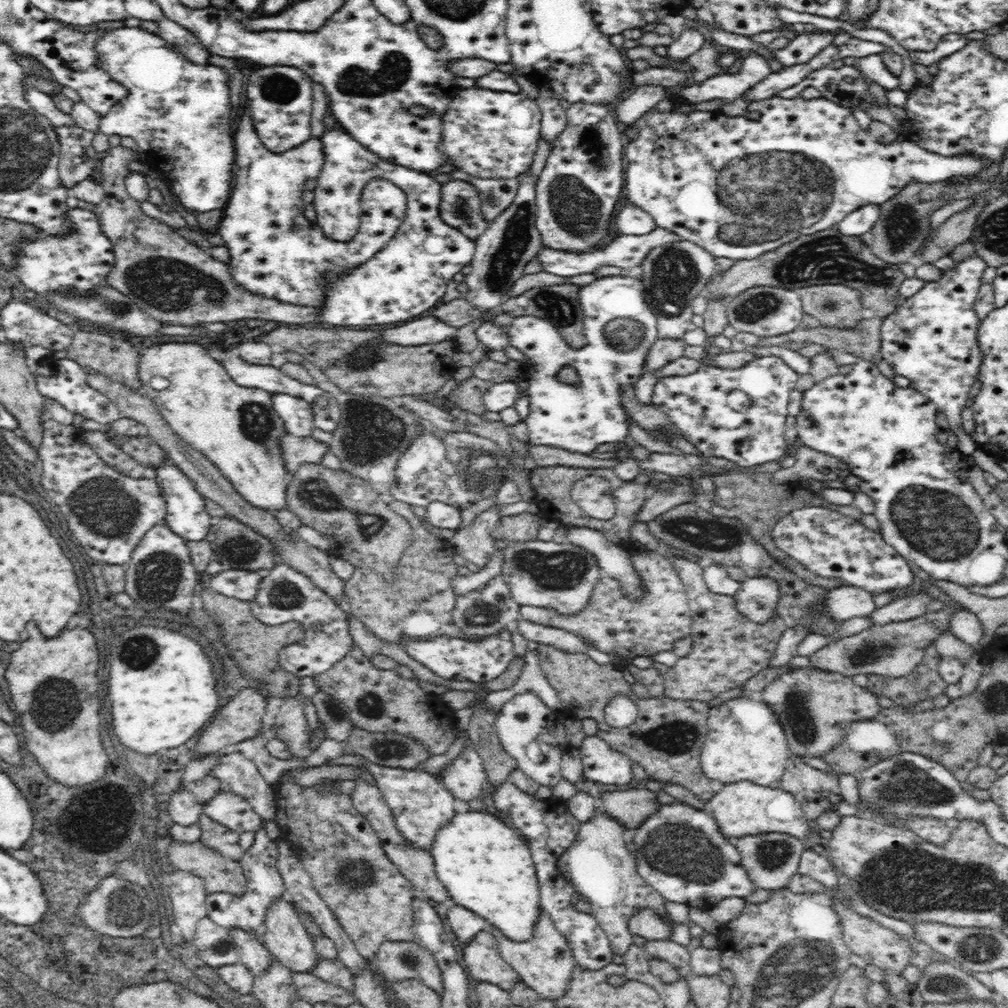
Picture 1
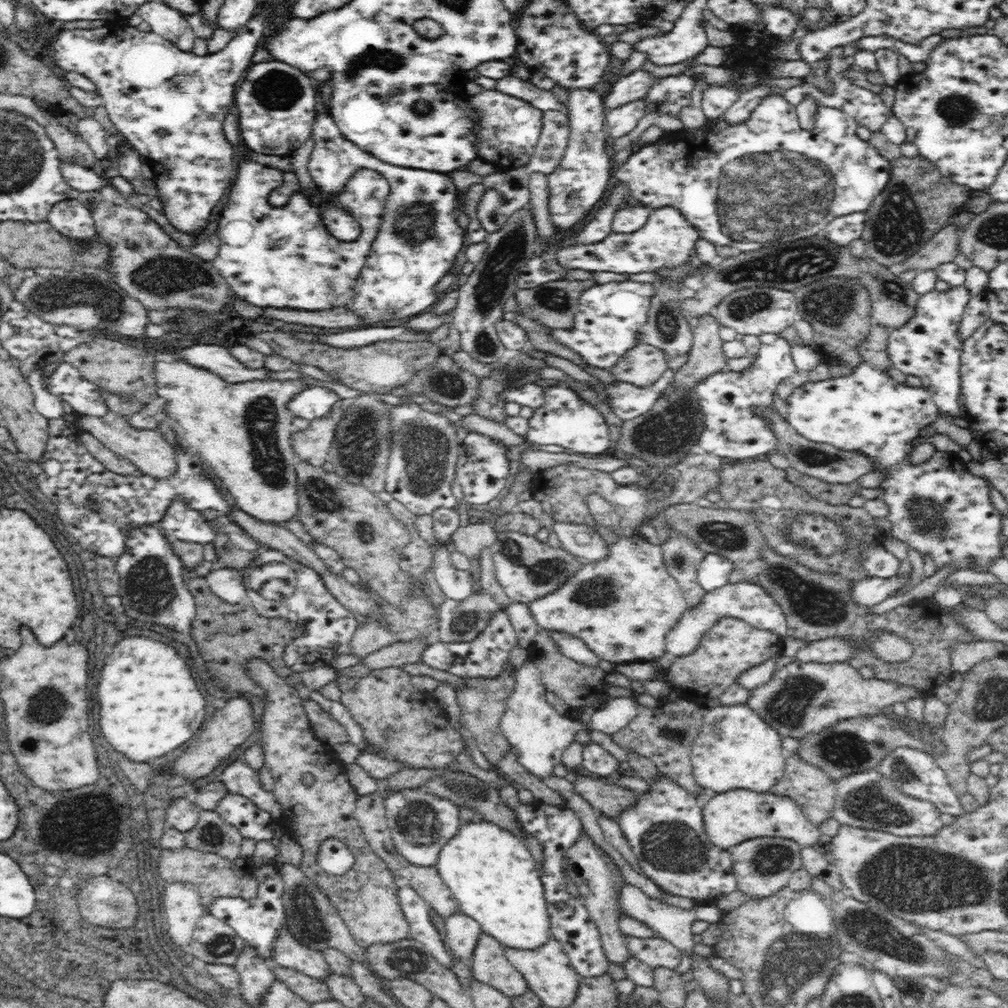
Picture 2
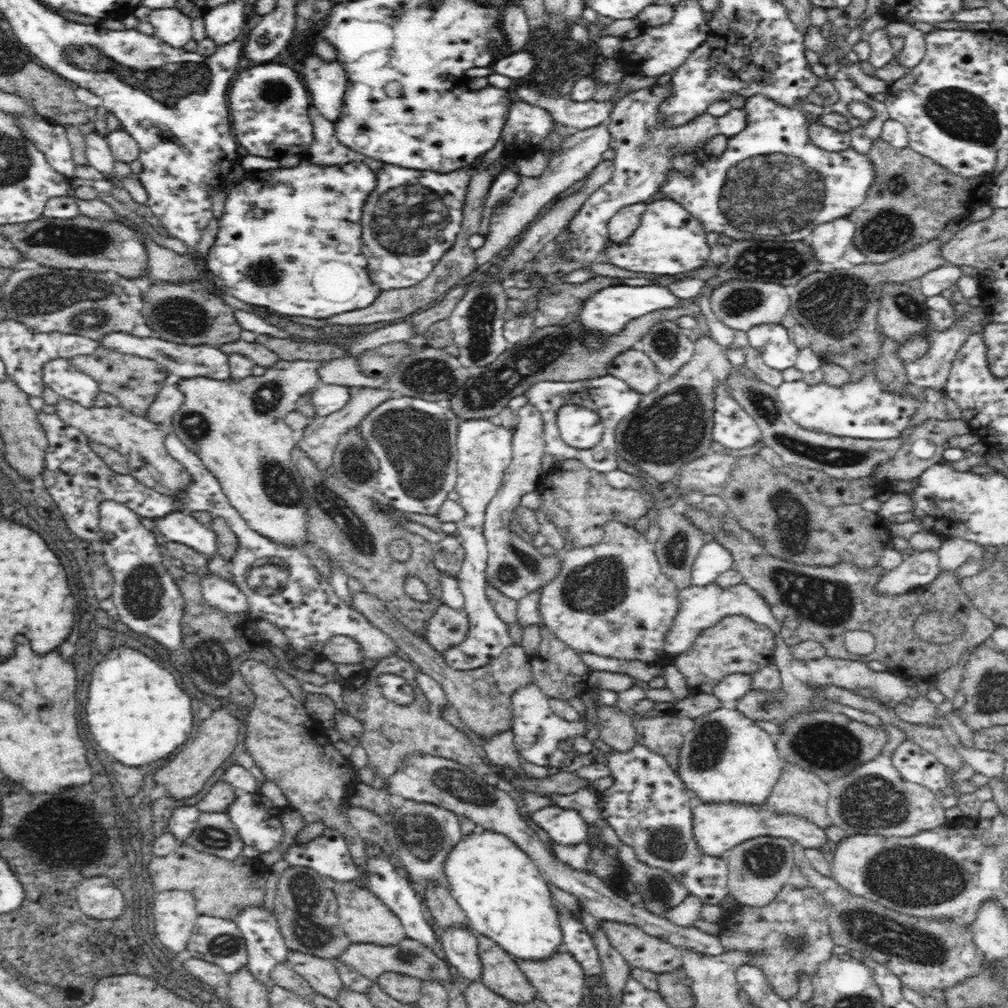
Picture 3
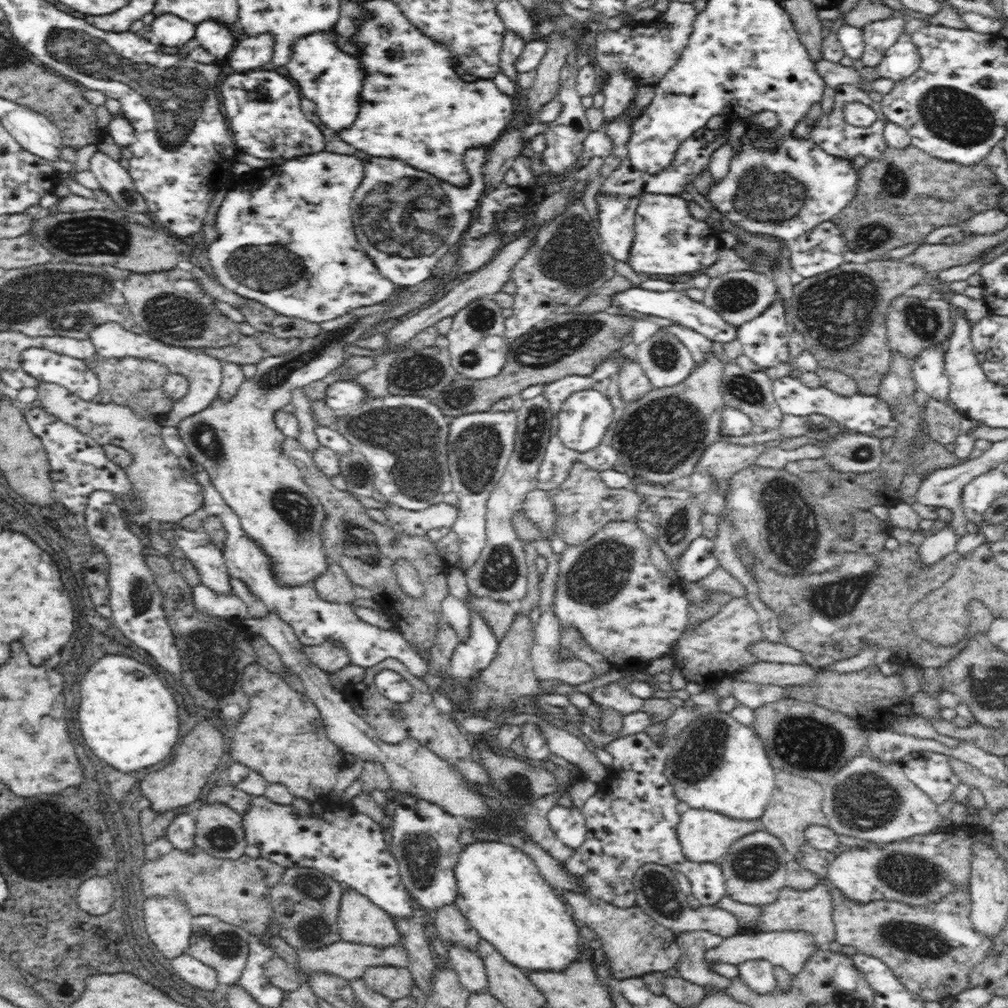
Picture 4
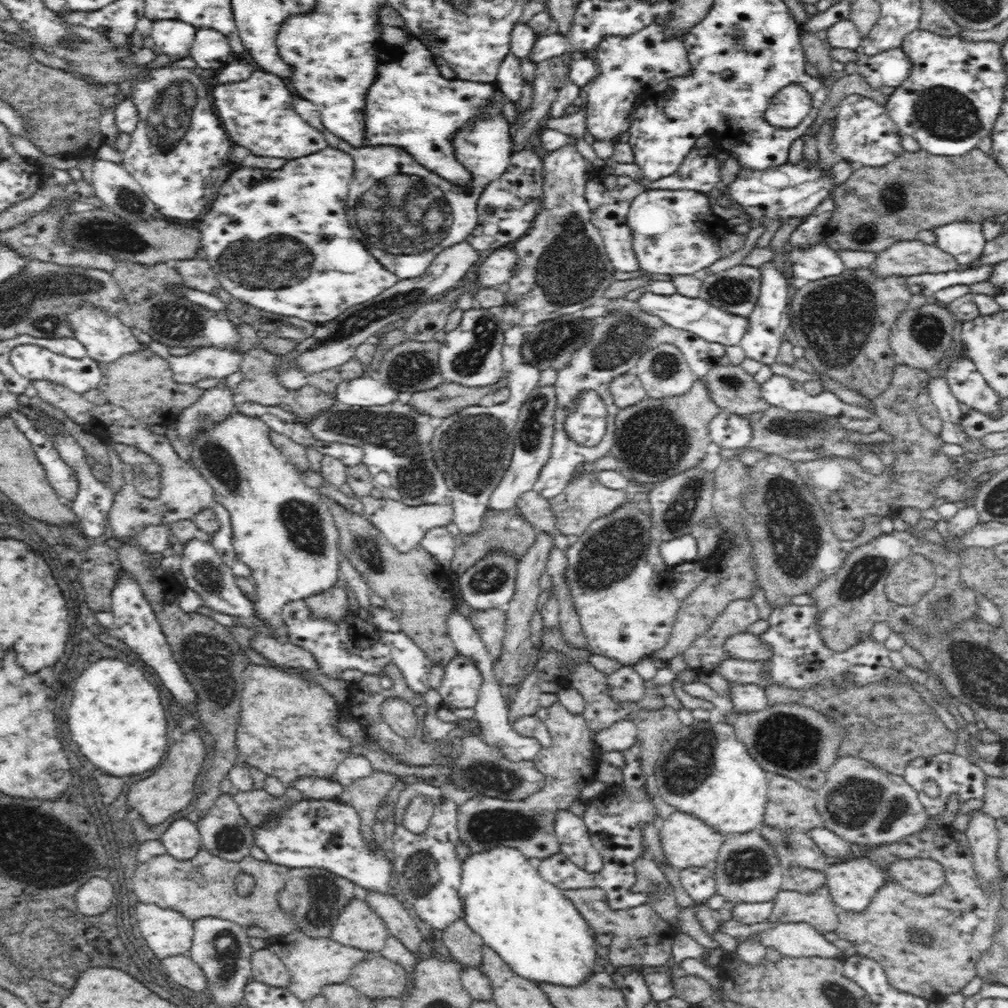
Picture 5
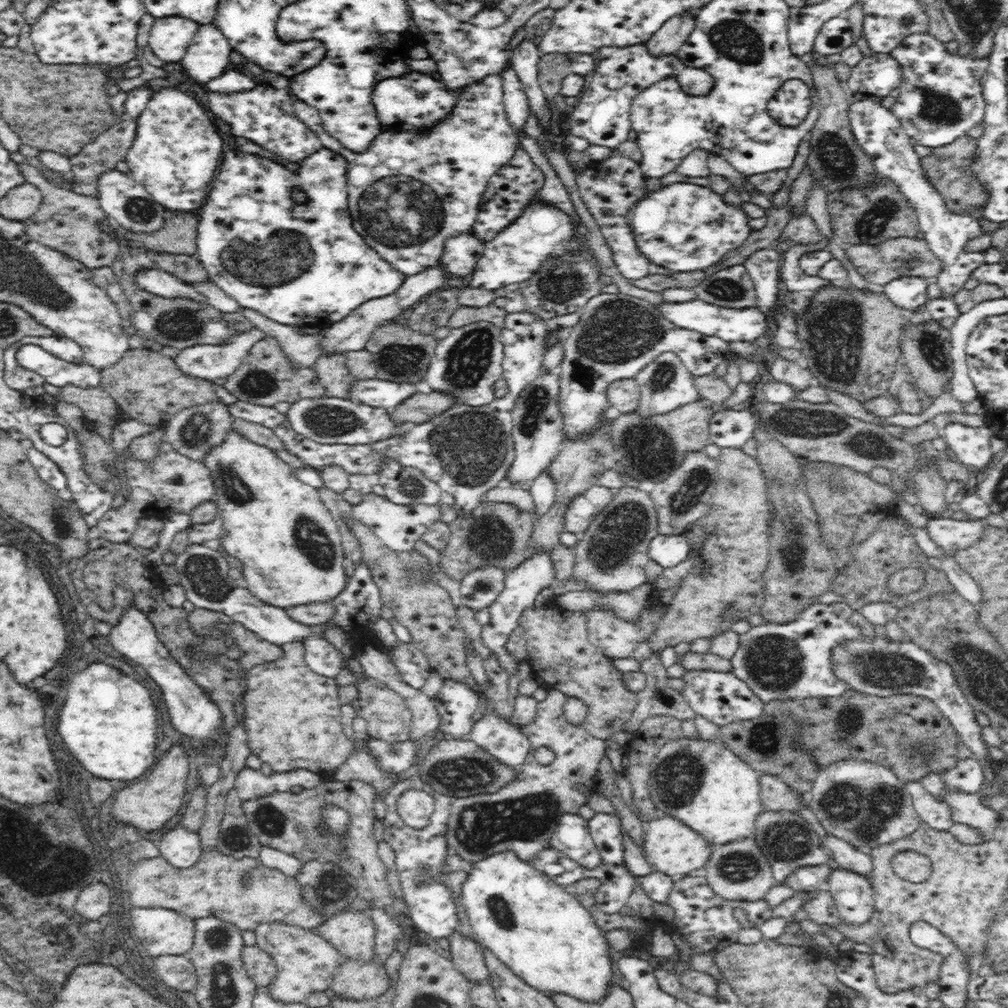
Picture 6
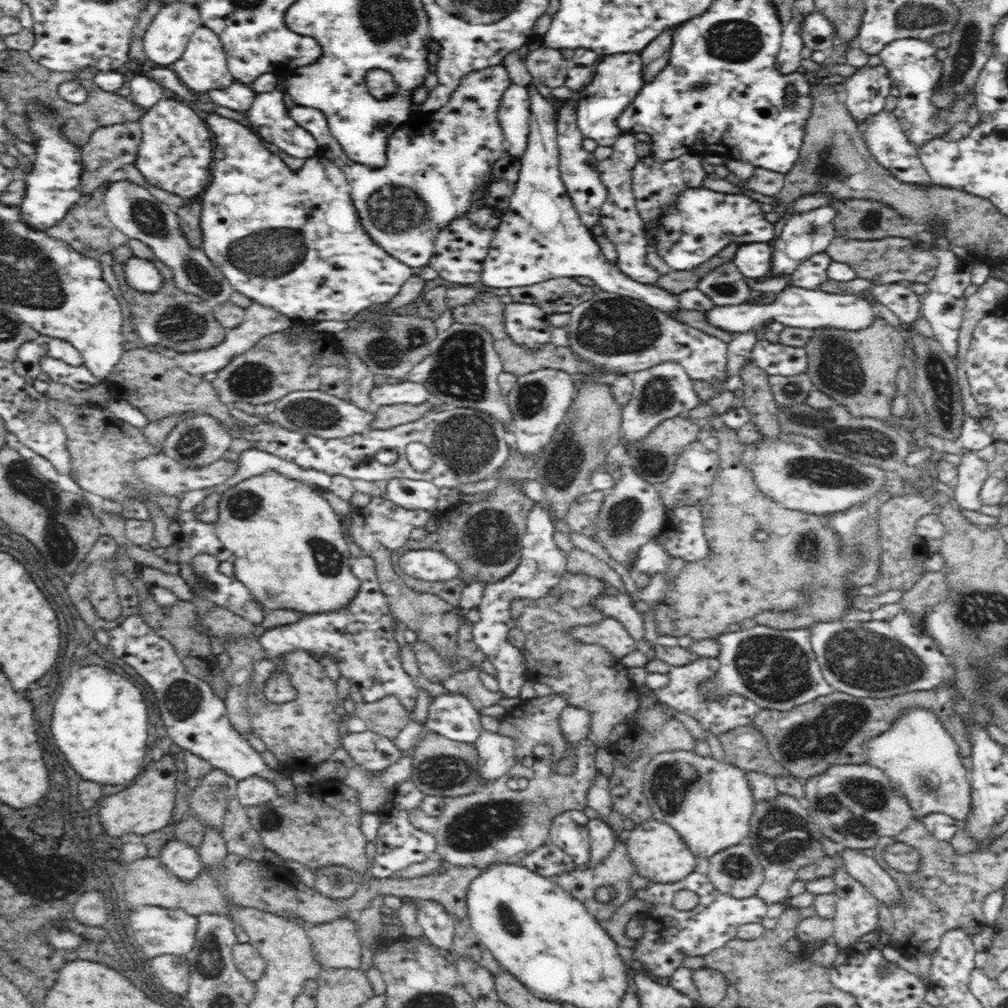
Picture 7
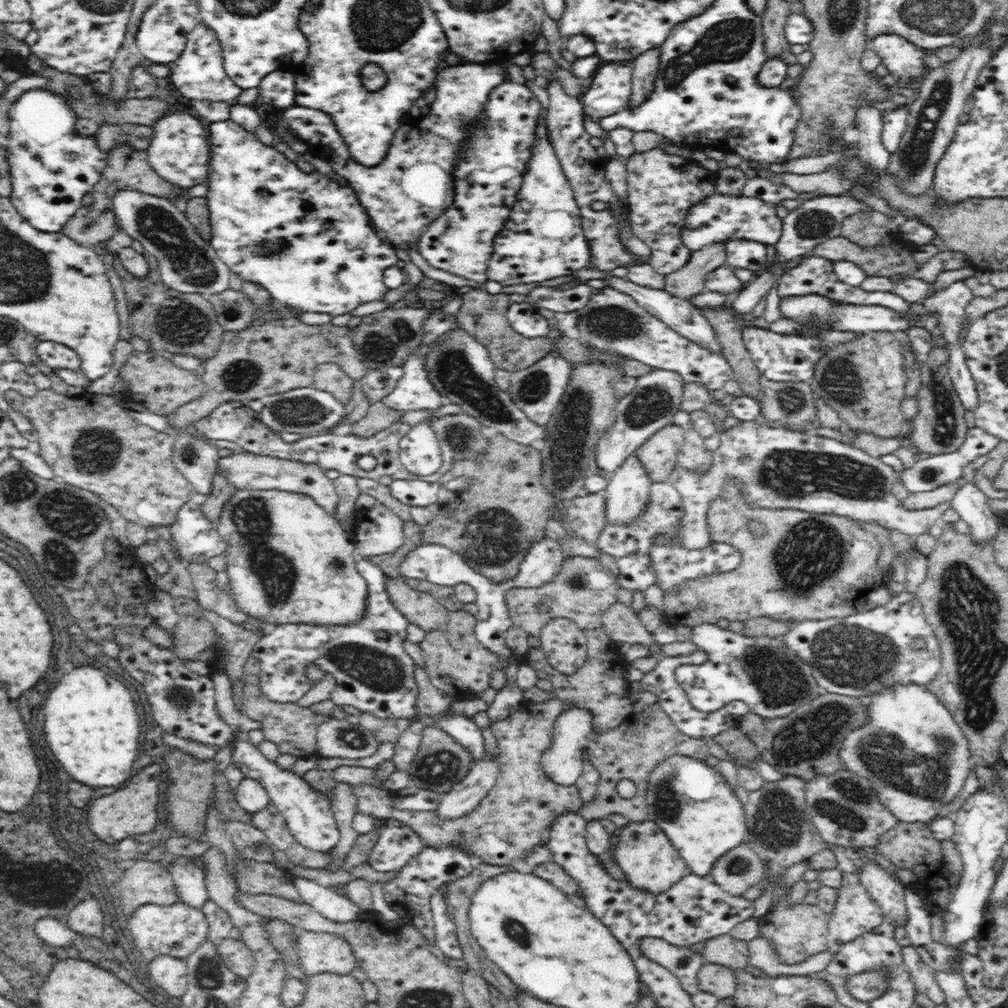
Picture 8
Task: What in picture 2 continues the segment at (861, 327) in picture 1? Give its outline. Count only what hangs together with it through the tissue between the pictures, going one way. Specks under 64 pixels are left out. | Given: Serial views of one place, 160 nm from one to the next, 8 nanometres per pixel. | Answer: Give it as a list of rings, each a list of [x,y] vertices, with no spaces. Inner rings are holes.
[[[873,323],[870,326],[870,334],[868,334],[867,340],[857,348],[862,361],[875,365],[875,368],[882,372],[886,372],[892,367],[887,352],[891,330],[890,327]]]

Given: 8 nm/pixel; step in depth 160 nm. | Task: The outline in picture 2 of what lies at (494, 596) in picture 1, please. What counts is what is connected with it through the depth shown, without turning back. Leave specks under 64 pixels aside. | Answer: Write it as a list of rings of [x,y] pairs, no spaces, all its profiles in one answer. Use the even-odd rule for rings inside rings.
[[[482,589],[464,600],[446,599],[437,610],[435,639],[444,643],[470,643],[502,606]]]

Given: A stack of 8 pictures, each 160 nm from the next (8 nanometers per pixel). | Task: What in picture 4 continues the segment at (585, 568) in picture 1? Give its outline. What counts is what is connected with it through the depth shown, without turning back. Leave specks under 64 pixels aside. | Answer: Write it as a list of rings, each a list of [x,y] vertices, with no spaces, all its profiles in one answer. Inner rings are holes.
[[[544,395],[518,403],[515,449],[501,480],[496,484],[487,501],[486,544],[476,562],[461,574],[464,588],[473,596],[480,598],[487,596],[492,600],[508,603],[524,598],[528,588],[526,581],[528,580],[528,567],[524,551],[520,548],[520,538],[512,524],[512,514],[520,512],[526,496],[532,490],[538,489],[540,465],[544,460],[550,440],[553,419],[548,400]]]

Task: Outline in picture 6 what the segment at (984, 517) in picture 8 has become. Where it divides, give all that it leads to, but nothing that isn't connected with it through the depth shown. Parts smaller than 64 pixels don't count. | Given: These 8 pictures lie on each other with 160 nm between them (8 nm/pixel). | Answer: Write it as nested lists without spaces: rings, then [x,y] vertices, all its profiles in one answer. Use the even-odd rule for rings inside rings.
[[[986,418],[985,425],[980,428],[952,422],[944,428],[942,437],[957,459],[973,466],[981,477],[996,458],[990,451],[990,440],[994,436],[996,434],[990,429],[990,420]]]

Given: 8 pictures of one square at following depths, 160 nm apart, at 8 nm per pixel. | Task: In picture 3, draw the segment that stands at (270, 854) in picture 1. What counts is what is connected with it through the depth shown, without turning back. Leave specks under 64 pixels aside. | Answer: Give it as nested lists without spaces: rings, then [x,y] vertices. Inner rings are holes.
[[[249,907],[239,911],[234,922],[238,925],[241,936],[245,941],[248,970],[258,982],[261,982],[264,987],[270,990],[273,986],[270,978],[272,969],[276,964],[285,962],[289,952],[289,948],[286,946],[284,937],[279,929],[278,917],[276,917],[275,912],[268,912],[264,907]]]

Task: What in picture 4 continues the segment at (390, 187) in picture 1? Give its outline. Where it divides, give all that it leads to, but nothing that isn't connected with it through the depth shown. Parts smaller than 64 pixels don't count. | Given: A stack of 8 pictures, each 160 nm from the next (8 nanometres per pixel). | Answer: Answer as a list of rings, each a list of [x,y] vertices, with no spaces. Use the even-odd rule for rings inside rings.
[[[323,151],[287,160],[284,166],[277,166],[275,169],[270,169],[264,174],[252,174],[250,178],[252,178],[252,176],[256,178],[256,182],[250,184],[250,182],[246,180],[246,182],[242,182],[238,188],[230,190],[230,192],[226,194],[226,198],[222,200],[222,204],[216,214],[215,227],[218,232],[218,237],[207,247],[207,258],[209,260],[209,266],[211,266],[215,273],[218,282],[222,283],[228,290],[243,296],[245,299],[265,304],[278,314],[284,314],[284,316],[292,317],[293,319],[302,319],[316,324],[318,324],[318,322],[334,320],[355,308],[378,304],[393,294],[398,286],[390,282],[390,280],[385,279],[384,276],[378,272],[372,259],[363,251],[355,233],[351,202],[354,191],[364,178],[364,165],[359,158],[352,155]],[[266,178],[268,178],[270,184],[258,186],[258,180],[264,182]],[[310,288],[312,288],[312,290],[310,290]]]

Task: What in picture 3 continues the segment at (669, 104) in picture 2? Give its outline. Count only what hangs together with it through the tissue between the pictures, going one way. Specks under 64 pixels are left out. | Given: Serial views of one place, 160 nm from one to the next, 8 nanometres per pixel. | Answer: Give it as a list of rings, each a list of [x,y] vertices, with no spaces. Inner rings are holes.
[[[669,82],[663,87],[656,85],[630,91],[611,108],[606,120],[611,136],[610,149],[614,150],[614,170],[610,180],[597,188],[582,205],[582,208],[572,217],[562,235],[552,245],[547,247],[536,259],[528,262],[524,270],[514,272],[506,278],[503,287],[530,288],[531,274],[544,275],[544,281],[554,284],[562,280],[564,275],[571,274],[574,269],[590,266],[596,255],[605,248],[608,221],[617,210],[625,206],[648,202],[657,197],[658,188],[666,184],[668,172],[672,172],[670,162],[676,156],[696,154],[704,149],[712,136],[736,136],[747,125],[745,108],[732,108],[724,116],[712,116],[707,112],[696,116],[684,126],[667,126],[659,116],[659,104],[671,95]]]

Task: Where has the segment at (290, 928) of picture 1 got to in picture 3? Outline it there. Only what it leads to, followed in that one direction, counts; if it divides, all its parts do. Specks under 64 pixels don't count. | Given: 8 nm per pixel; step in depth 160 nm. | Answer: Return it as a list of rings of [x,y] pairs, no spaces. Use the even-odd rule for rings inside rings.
[[[289,950],[285,962],[308,981],[317,995],[330,1000],[339,998],[344,987],[333,960]]]

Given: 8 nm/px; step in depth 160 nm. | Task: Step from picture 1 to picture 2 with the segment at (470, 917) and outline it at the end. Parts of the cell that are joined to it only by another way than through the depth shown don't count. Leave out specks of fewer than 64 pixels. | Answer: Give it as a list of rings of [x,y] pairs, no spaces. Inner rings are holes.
[[[459,911],[454,912],[452,916],[448,916],[444,926],[446,928],[444,942],[447,948],[453,952],[454,956],[469,963],[478,938],[483,933],[480,924]]]

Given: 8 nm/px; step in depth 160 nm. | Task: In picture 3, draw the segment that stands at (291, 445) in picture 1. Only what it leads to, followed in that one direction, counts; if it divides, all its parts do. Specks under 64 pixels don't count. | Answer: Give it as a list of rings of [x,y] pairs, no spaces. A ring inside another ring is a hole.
[[[352,387],[349,392],[350,400],[348,400],[342,410],[334,412],[326,417],[315,416],[305,428],[303,439],[296,444],[296,446],[300,447],[300,449],[310,457],[310,460],[312,460],[319,469],[325,470],[331,466],[336,445],[343,434],[346,434],[346,432],[352,428],[357,428],[360,422],[362,422],[374,408],[378,408],[379,404],[397,396],[396,393],[390,391],[388,387]]]

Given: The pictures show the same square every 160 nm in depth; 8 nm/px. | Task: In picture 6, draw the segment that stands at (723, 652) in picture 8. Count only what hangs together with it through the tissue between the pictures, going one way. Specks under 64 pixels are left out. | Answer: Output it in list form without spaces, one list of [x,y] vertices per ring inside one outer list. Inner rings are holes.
[[[844,601],[810,604],[796,620],[753,626],[744,635],[730,659],[731,673],[743,680],[764,703],[770,700],[837,697],[849,686],[833,673],[831,648],[848,640],[874,640],[871,622]]]

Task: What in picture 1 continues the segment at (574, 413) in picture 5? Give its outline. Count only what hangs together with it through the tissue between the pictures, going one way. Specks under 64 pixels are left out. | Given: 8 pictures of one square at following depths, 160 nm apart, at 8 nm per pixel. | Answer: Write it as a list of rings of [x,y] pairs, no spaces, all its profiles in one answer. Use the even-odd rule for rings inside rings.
[[[628,276],[600,277],[598,280],[594,280],[592,284],[588,284],[588,286],[579,288],[578,298],[584,313],[583,331],[585,332],[588,342],[588,344],[584,345],[582,348],[572,348],[563,340],[563,336],[556,330],[556,328],[554,328],[554,325],[551,325],[548,320],[544,320],[542,318],[536,318],[534,316],[513,317],[512,324],[506,327],[508,337],[510,337],[511,346],[514,346],[514,348],[518,349],[529,360],[528,363],[523,364],[526,366],[527,371],[522,374],[521,377],[530,382],[530,386],[528,386],[527,389],[530,413],[526,418],[526,421],[524,421],[528,425],[530,443],[534,445],[546,445],[550,447],[562,448],[570,452],[578,452],[580,454],[590,455],[591,453],[594,453],[594,450],[596,450],[596,448],[598,448],[601,444],[620,444],[625,442],[626,435],[629,433],[630,418],[623,409],[622,401],[620,401],[621,393],[625,391],[626,386],[634,386],[634,384],[636,384],[636,382],[638,382],[638,380],[640,380],[640,378],[646,374],[646,356],[648,356],[648,350],[650,350],[652,345],[654,345],[658,340],[656,317],[654,316],[650,305],[648,305],[648,303],[645,301],[643,282],[636,280],[636,278],[636,276],[634,276],[634,278],[632,278],[632,276],[630,276],[630,278],[628,278]],[[565,366],[570,366],[578,371],[578,377],[580,381],[578,385],[570,386],[558,381],[556,375],[558,374],[559,370]]]

